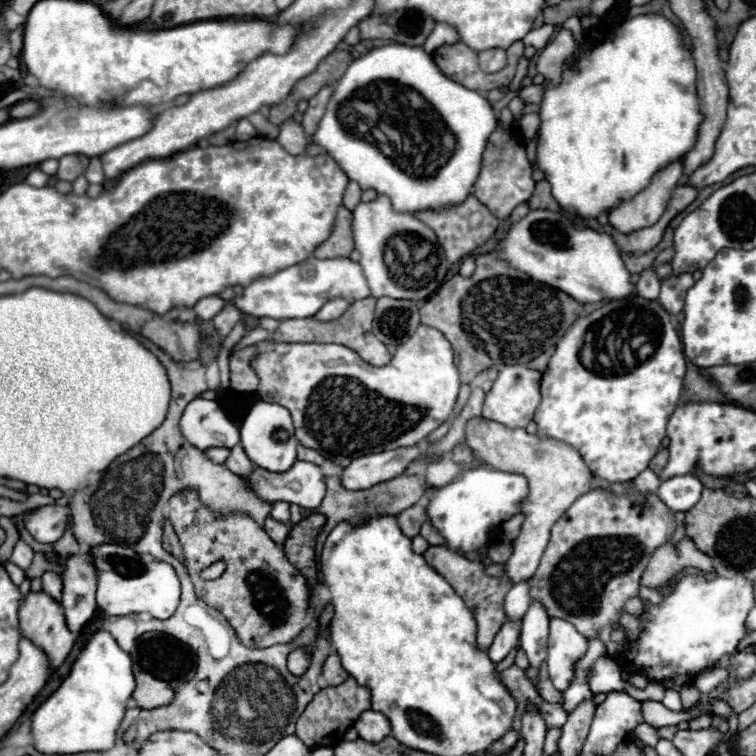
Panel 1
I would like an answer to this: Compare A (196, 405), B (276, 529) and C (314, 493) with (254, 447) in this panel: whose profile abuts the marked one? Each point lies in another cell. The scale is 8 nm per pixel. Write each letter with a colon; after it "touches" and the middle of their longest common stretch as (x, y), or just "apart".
A: touches (239, 434)
B: apart
C: touches (275, 471)

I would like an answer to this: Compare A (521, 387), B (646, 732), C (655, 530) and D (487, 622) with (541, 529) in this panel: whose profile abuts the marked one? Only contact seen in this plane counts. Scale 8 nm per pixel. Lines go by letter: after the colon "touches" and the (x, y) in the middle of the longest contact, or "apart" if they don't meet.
A: touches (502, 423)
B: apart
C: touches (553, 525)
D: touches (509, 579)

